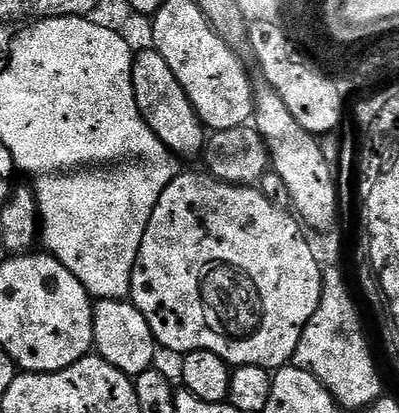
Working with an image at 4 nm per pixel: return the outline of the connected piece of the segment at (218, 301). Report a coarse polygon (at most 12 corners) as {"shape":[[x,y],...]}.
{"shape":[[179,172],[129,301],[177,356],[293,359],[322,267],[253,185]]}

